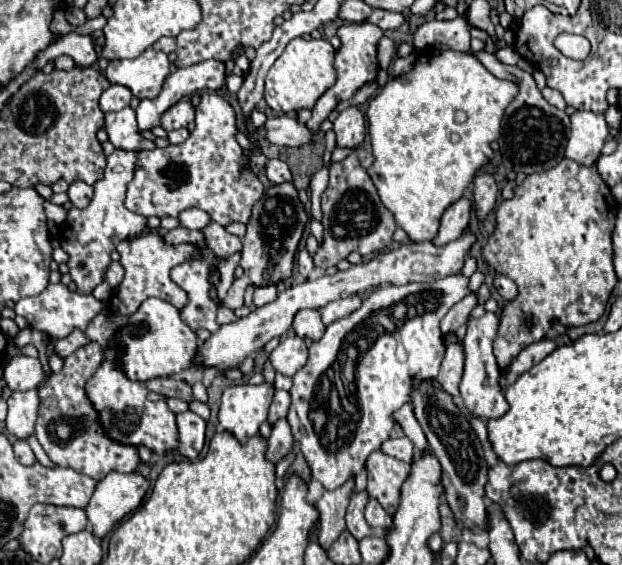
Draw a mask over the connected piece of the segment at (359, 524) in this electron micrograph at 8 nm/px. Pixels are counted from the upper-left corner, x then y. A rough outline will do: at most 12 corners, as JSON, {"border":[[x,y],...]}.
{"border":[[356,491],[346,511],[346,527],[360,541],[372,535],[364,519],[366,491]]}

